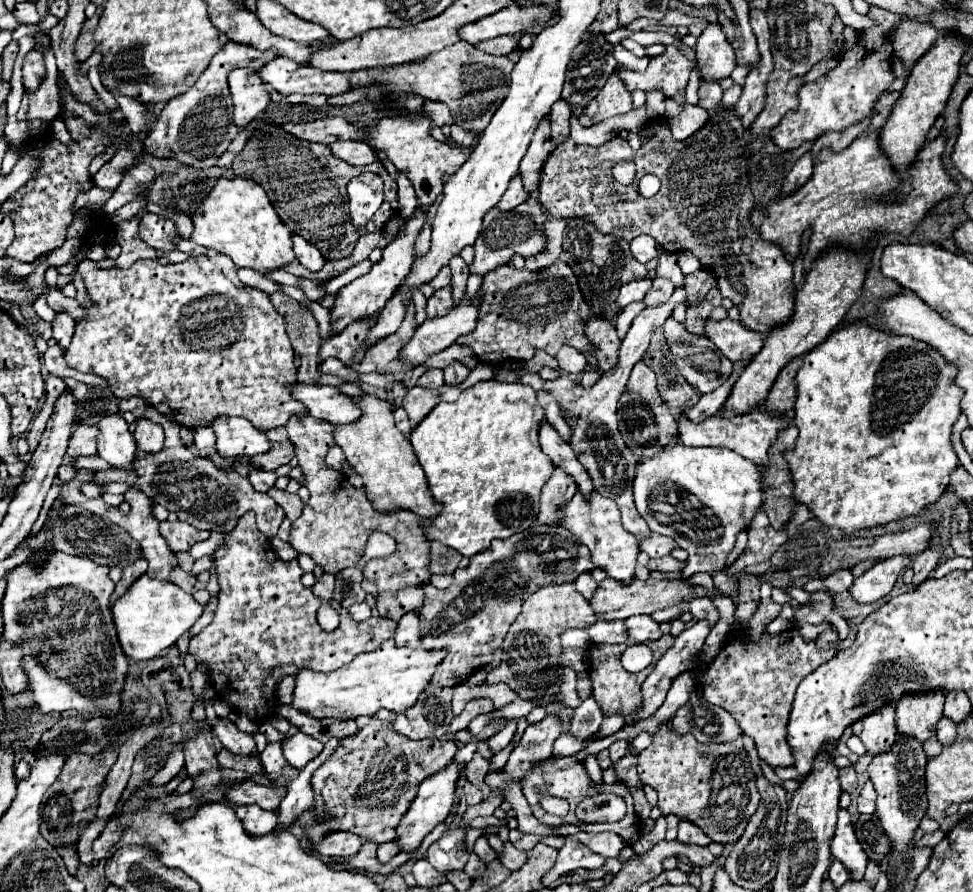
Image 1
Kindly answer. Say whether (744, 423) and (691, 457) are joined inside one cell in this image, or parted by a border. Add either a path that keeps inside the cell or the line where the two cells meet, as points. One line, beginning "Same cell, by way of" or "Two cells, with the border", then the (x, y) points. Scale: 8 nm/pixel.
Two cells, with the border (674, 440), (691, 447), (729, 448), (740, 454), (740, 456), (751, 460), (759, 467)

